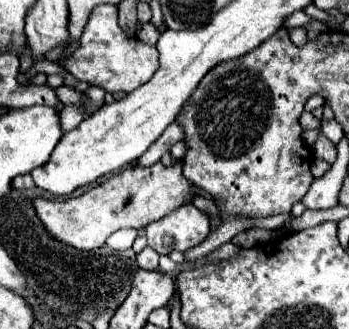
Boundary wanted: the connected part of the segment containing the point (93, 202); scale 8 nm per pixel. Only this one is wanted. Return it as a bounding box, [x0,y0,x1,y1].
[35,162,195,250]

